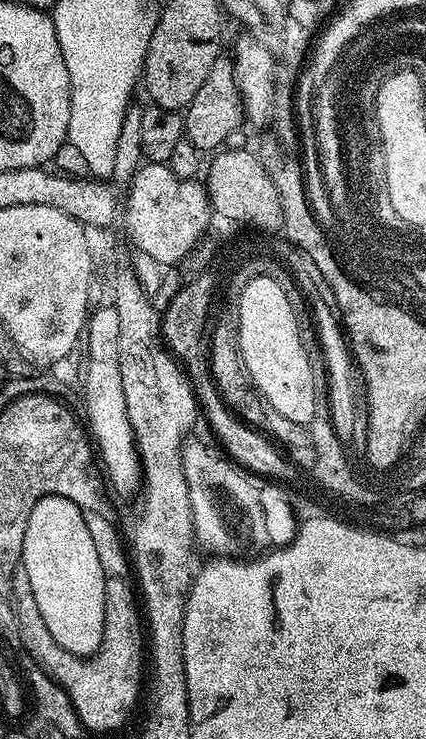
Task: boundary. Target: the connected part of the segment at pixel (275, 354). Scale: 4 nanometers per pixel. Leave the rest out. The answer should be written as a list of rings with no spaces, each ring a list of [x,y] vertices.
[[[275,275],[256,276],[245,287],[241,287],[239,310],[244,313],[244,326],[239,330],[240,338],[240,357],[244,359],[244,371],[248,373],[248,379],[253,386],[264,395],[264,400],[282,418],[290,418],[290,422],[298,422],[308,426],[314,418],[318,403],[316,403],[316,383],[318,377],[313,372],[308,372],[313,357],[308,356],[306,341],[302,335],[301,321],[290,310],[289,299],[284,297],[284,291],[278,291],[278,282]]]

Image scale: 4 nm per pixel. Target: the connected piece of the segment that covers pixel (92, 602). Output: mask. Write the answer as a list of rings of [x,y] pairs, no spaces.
[[[56,496],[39,500],[34,510],[30,510],[30,522],[26,522],[26,538],[22,542],[20,559],[30,578],[30,590],[34,590],[34,602],[38,602],[38,614],[42,614],[42,622],[46,622],[46,630],[50,630],[54,642],[75,656],[87,658],[96,655],[104,637],[106,577],[86,528],[86,518],[77,504],[70,502],[70,498]]]

